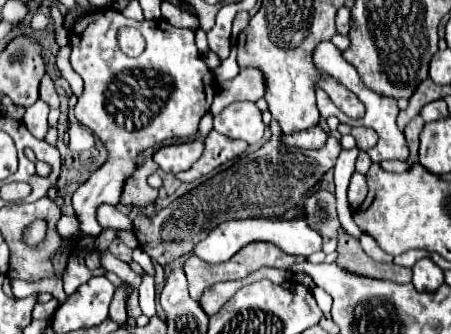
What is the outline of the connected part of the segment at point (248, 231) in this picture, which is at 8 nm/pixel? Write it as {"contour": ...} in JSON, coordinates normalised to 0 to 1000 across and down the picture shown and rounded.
{"contour":[[[521,659],[521,665],[503,665],[494,677],[481,677],[450,725],[441,725],[432,737],[432,766],[441,766],[446,778],[463,784],[463,790],[490,790],[499,778],[508,778],[512,766],[521,766],[539,737],[557,731],[557,725],[601,725],[610,737],[619,737],[632,760],[645,766],[685,766],[694,754],[712,749],[716,713],[707,695],[690,689],[681,677],[681,665],[672,659]]]}

